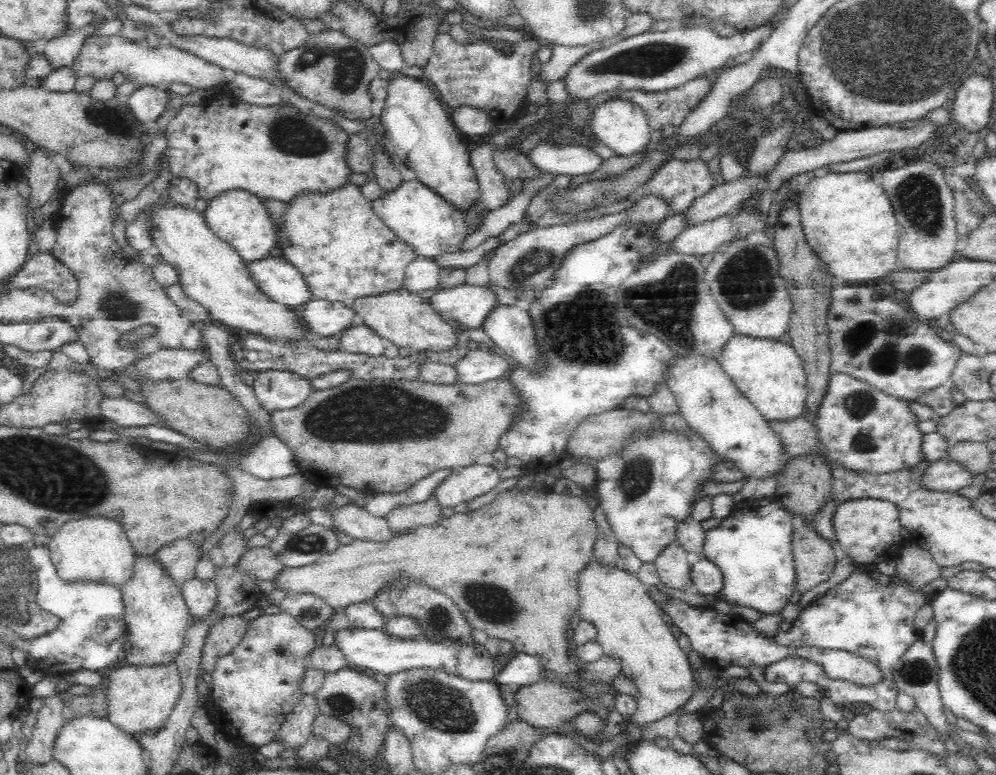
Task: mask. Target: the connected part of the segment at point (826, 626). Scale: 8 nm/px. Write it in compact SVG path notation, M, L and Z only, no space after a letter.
M859 565L842 584L810 602L787 631L768 636L784 646L847 650L878 667L884 678L872 685L872 688L862 686L862 694L852 690L828 692L828 698L841 707L850 702L866 702L874 710L889 711L897 706L896 696L899 690L894 684L894 666L910 648L914 639L920 636L921 630L913 621L915 612L930 604L935 593L928 588L912 592L895 577L896 574L890 577L881 574L875 566Z

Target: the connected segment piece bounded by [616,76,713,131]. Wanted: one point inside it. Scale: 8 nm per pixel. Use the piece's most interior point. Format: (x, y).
(669, 107)

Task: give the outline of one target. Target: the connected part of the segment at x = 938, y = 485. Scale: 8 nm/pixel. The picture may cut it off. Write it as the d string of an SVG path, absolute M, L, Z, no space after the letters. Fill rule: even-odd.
M944 458L929 464L921 476L921 483L926 490L956 493L973 483L973 475L959 462Z

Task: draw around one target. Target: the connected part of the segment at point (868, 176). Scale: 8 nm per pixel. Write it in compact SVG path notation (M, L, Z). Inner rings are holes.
M866 170L846 173L829 171L822 178L813 177L800 194L797 204L807 243L816 256L827 264L827 271L832 276L843 278L848 285L862 284L876 278L884 278L899 267L897 258L899 236L895 212L874 173Z

